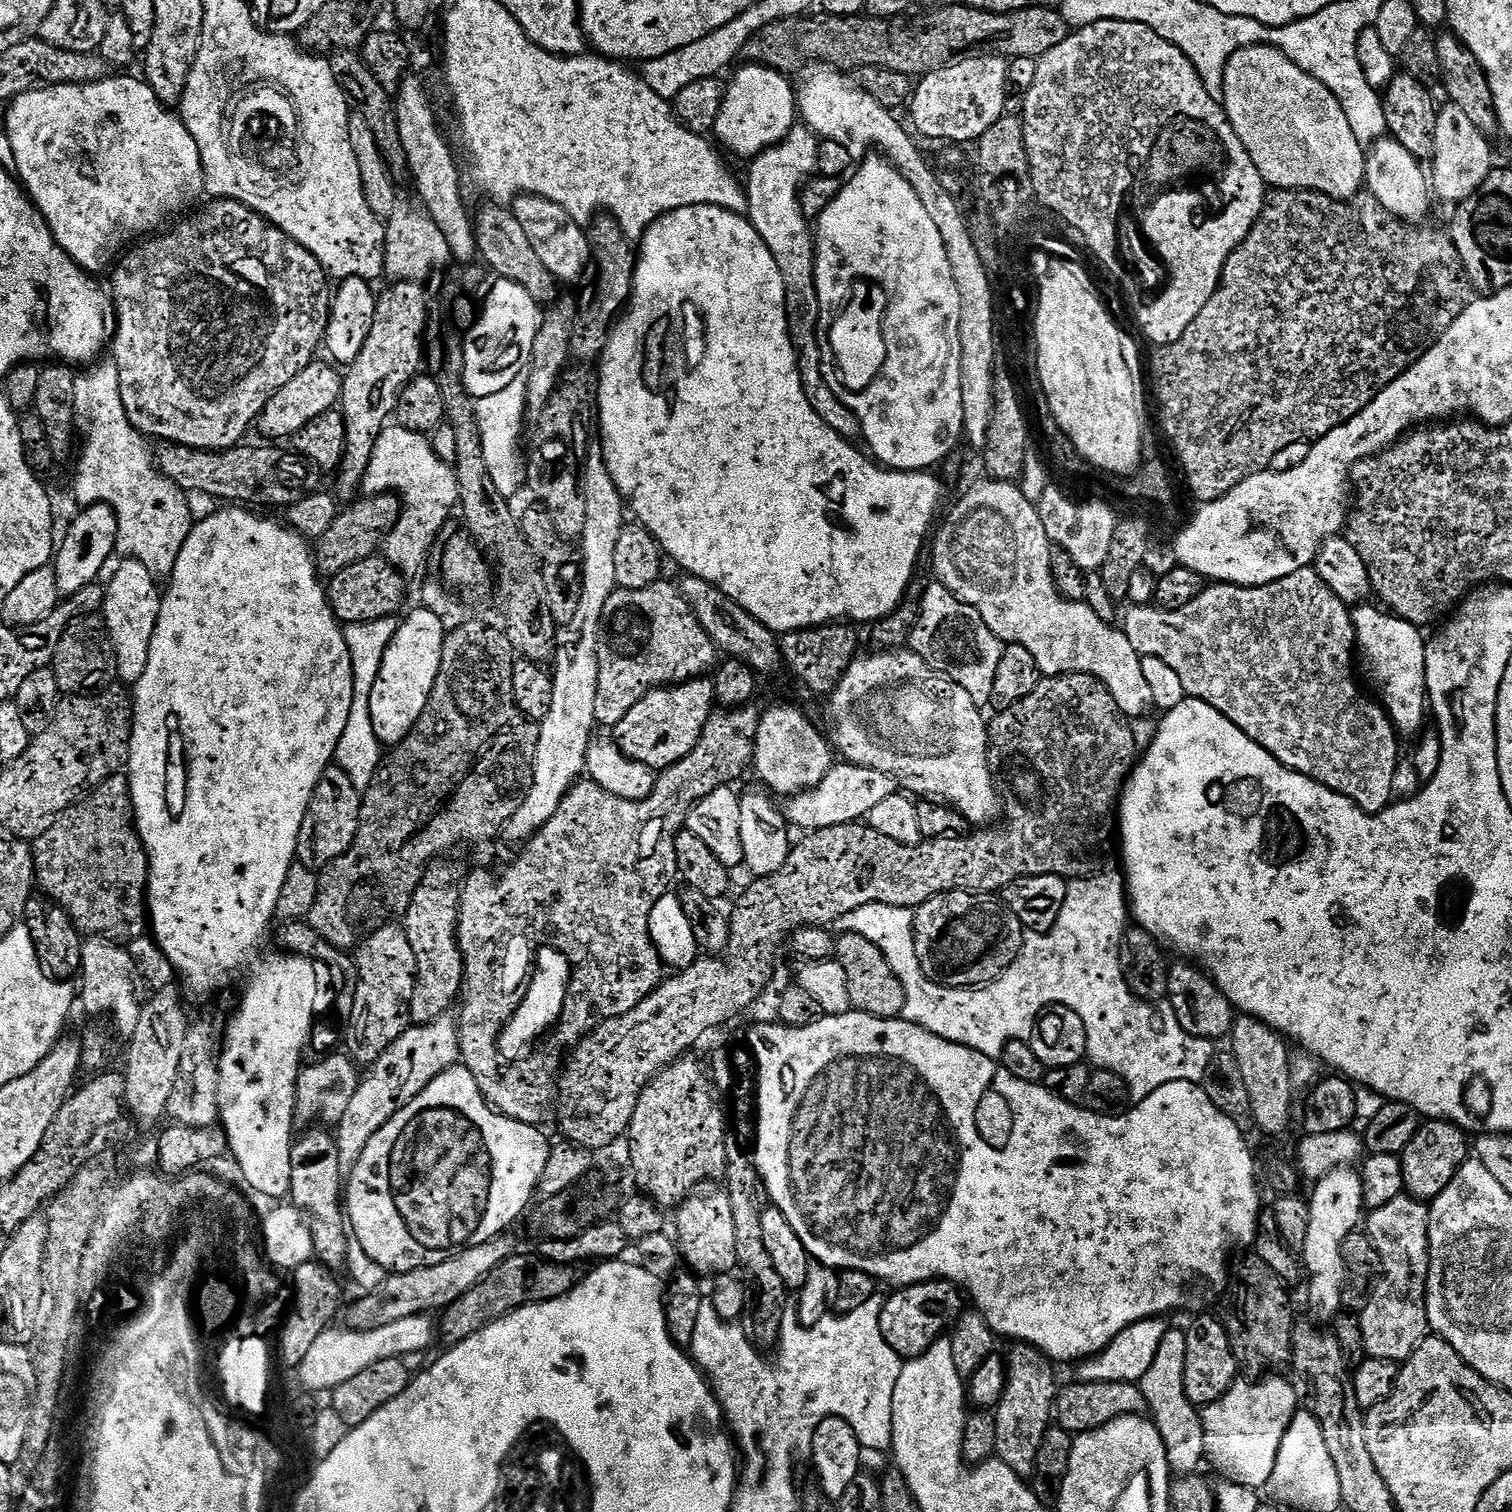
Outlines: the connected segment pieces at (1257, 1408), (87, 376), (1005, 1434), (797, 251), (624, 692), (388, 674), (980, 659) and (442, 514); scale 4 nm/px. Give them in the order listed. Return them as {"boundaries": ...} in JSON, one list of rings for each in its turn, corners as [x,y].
{"boundaries":[[[[1272,1374],[1267,1378],[1257,1379],[1260,1380],[1257,1384],[1237,1382],[1218,1402],[1209,1404],[1203,1409],[1204,1454],[1207,1463],[1212,1463],[1224,1475],[1223,1479],[1229,1484],[1260,1490],[1270,1482],[1270,1474],[1274,1474],[1274,1462],[1278,1458],[1278,1450],[1282,1446],[1282,1438],[1298,1411],[1295,1386],[1290,1381],[1283,1380],[1282,1377],[1276,1375],[1280,1374]]],[[[106,354],[99,357],[95,364],[85,367],[77,375],[74,389],[76,415],[81,421],[84,419],[88,423],[88,433],[84,436],[84,449],[81,452],[79,449],[78,452],[80,465],[76,468],[77,505],[105,504],[110,506],[116,515],[114,540],[116,536],[116,548],[121,552],[119,555],[142,562],[142,566],[146,566],[146,570],[150,570],[150,574],[154,577],[171,577],[174,566],[178,562],[178,554],[182,554],[182,546],[186,546],[186,538],[190,538],[192,533],[194,517],[192,517],[192,508],[188,505],[189,497],[184,489],[177,486],[174,481],[160,475],[153,449],[149,446],[147,439],[126,417],[116,358]]],[[[1016,1342],[1006,1353],[1007,1380],[1005,1392],[1000,1404],[994,1409],[994,1421],[997,1428],[997,1444],[995,1455],[1014,1474],[1022,1478],[1031,1478],[1036,1474],[1038,1446],[1042,1446],[1042,1438],[1048,1432],[1054,1420],[1054,1409],[1058,1395],[1056,1372],[1053,1361],[1038,1351],[1032,1344]]],[[[797,126],[789,132],[786,139],[774,145],[773,148],[767,148],[759,156],[751,161],[748,168],[748,184],[746,180],[746,191],[748,193],[748,219],[758,230],[762,242],[774,254],[774,262],[778,262],[778,270],[782,270],[782,282],[786,286],[786,314],[788,315],[788,333],[792,339],[792,344],[796,348],[796,365],[802,378],[802,390],[806,390],[806,398],[810,406],[834,430],[845,440],[852,442],[861,435],[860,419],[844,405],[843,399],[834,389],[828,385],[828,380],[824,377],[824,368],[820,365],[820,340],[816,337],[816,319],[820,316],[820,307],[822,301],[819,298],[816,289],[816,250],[814,247],[814,232],[810,227],[810,221],[804,217],[800,209],[800,190],[804,187],[806,181],[817,171],[816,159],[819,156],[821,141],[815,132],[807,126]]],[[[661,578],[655,584],[646,586],[642,590],[626,590],[625,588],[617,588],[614,594],[610,594],[610,602],[606,602],[606,610],[602,610],[602,618],[600,619],[600,629],[598,630],[598,698],[594,698],[594,714],[596,715],[597,725],[602,729],[615,729],[618,722],[622,722],[622,718],[626,718],[626,714],[630,714],[630,710],[636,703],[644,697],[647,692],[654,691],[655,688],[667,688],[674,684],[682,684],[685,680],[695,680],[703,677],[704,672],[708,668],[708,664],[715,665],[718,660],[718,649],[712,644],[711,638],[706,634],[706,630],[702,630],[702,626],[698,622],[698,618],[690,610],[690,606],[685,602],[684,596],[681,594],[679,587],[675,583],[667,584],[667,579]]],[[[418,606],[404,618],[383,655],[382,668],[368,693],[371,726],[375,737],[386,748],[396,747],[417,724],[437,681],[442,660],[442,646],[447,636],[443,617],[430,608]]],[[[932,582],[920,597],[920,617],[916,620],[912,628],[909,640],[909,649],[922,657],[926,663],[936,672],[948,676],[952,681],[958,682],[960,686],[974,699],[974,704],[979,708],[985,709],[993,701],[993,684],[998,664],[1004,654],[1005,645],[988,626],[983,622],[981,615],[978,614],[970,605],[962,603],[944,584]]],[[[390,424],[378,436],[360,490],[364,496],[399,494],[403,508],[398,522],[385,536],[382,554],[403,573],[407,591],[417,593],[427,579],[430,550],[451,516],[452,508],[454,512],[459,505],[455,467],[436,456],[427,435]]]]}

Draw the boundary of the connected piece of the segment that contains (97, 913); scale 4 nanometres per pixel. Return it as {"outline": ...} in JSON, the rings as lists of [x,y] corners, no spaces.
{"outline":[[[117,774],[106,778],[83,800],[62,813],[34,842],[34,880],[45,897],[58,905],[85,937],[100,936],[127,946],[146,932],[146,893],[148,891],[148,852],[136,829],[132,791],[128,777]]]}

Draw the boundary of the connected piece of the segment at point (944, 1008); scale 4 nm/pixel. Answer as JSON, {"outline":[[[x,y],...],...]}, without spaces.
{"outline":[[[1104,870],[1071,881],[1056,925],[1046,933],[1029,935],[1016,961],[993,984],[979,988],[943,988],[924,977],[916,961],[911,908],[862,906],[837,920],[834,928],[840,934],[853,932],[868,938],[885,955],[905,987],[903,1019],[987,1056],[1000,1058],[1009,1041],[1027,1041],[1037,1015],[1051,1004],[1074,1010],[1086,1026],[1087,1059],[1097,1069],[1122,1077],[1133,1101],[1139,1102],[1166,1082],[1203,1081],[1214,1044],[1186,1034],[1172,1008],[1153,1006],[1128,989],[1118,962],[1116,912],[1127,913],[1129,908],[1123,871]]]}

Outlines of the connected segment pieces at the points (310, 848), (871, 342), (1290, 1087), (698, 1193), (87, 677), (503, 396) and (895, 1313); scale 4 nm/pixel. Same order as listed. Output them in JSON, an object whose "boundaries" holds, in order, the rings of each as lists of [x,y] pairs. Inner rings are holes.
{"boundaries":[[[[329,766],[322,778],[318,778],[318,786],[312,791],[310,806],[304,815],[296,847],[298,863],[313,870],[323,870],[339,856],[346,854],[354,842],[356,816],[357,791],[354,782],[350,782],[350,778],[340,768]]],[[[868,282],[863,288],[856,292],[852,300],[848,300],[841,310],[840,317],[832,324],[832,333],[828,340],[832,343],[832,356],[836,359],[836,364],[840,367],[840,376],[844,379],[844,388],[849,392],[861,392],[864,388],[869,388],[876,380],[879,372],[884,371],[884,359],[886,358],[886,342],[884,341],[884,315],[888,309],[888,295],[876,284]]],[[[1240,1014],[1233,1019],[1231,1040],[1230,1051],[1238,1062],[1238,1070],[1242,1070],[1242,1078],[1246,1081],[1257,1129],[1268,1136],[1276,1136],[1279,1132],[1286,1131],[1292,1120],[1294,1085],[1290,1074],[1292,1059],[1285,1037],[1258,1018]]],[[[701,1182],[689,1192],[692,1193],[685,1198],[684,1205],[676,1216],[676,1232],[674,1231],[683,1263],[688,1263],[687,1267],[696,1274],[735,1273],[738,1268],[736,1263],[738,1249],[734,1242],[734,1210],[730,1210],[727,1191],[719,1183]]],[[[88,614],[68,625],[68,630],[58,642],[58,650],[50,665],[56,675],[61,693],[70,696],[90,696],[99,694],[117,683],[116,651],[109,640],[103,619],[96,614]]],[[[517,382],[506,390],[498,390],[498,394],[476,400],[474,404],[486,470],[490,478],[494,478],[494,486],[498,486],[501,494],[509,498],[515,497],[515,492],[522,488],[526,480],[526,468],[522,463],[522,436],[520,440],[520,430],[526,422],[524,390],[525,385]]],[[[928,1280],[924,1284],[895,1289],[891,1294],[893,1296],[885,1302],[884,1308],[879,1309],[880,1329],[890,1350],[902,1358],[920,1356],[955,1325],[962,1313],[961,1293],[957,1285],[950,1284],[947,1280]]]]}

